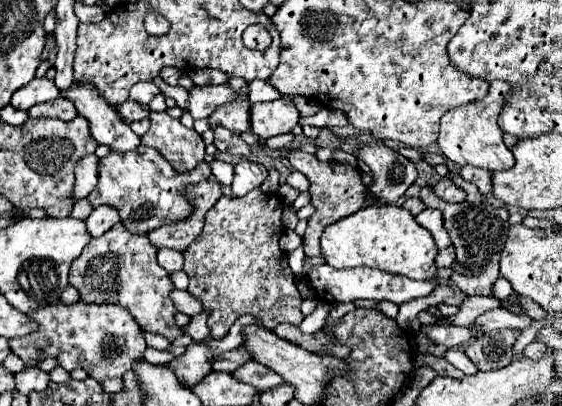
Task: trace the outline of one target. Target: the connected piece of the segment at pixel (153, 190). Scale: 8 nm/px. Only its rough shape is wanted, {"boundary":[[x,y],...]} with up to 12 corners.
{"boundary":[[139,145],[99,161],[87,197],[111,205],[131,233],[191,215],[185,185],[211,177],[201,161],[177,173]]}

